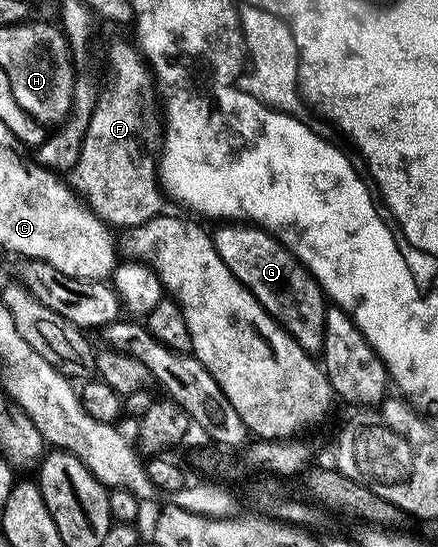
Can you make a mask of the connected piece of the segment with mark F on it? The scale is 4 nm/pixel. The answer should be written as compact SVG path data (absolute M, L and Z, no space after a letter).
M120 38L108 46L106 54L106 77L102 82L100 99L94 108L94 116L90 116L90 124L82 140L82 152L78 156L78 164L70 172L70 185L81 198L87 202L102 221L109 227L127 228L141 226L151 218L161 217L160 210L166 203L160 184L160 162L165 145L166 122L163 117L156 118L158 110L158 83L152 67L144 57L135 41L127 42Z

